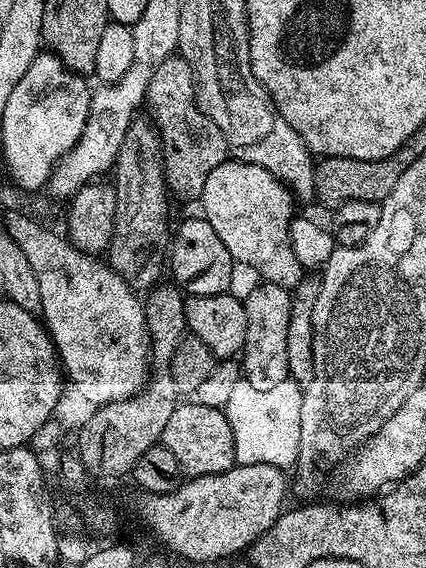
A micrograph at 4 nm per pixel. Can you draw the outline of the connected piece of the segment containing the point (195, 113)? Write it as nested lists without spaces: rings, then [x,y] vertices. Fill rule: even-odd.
[[[180,54],[168,56],[159,70],[155,70],[145,99],[150,112],[148,115],[161,136],[166,185],[185,196],[200,197],[207,174],[226,160],[230,150],[223,130],[219,130],[219,126],[215,126],[215,122],[211,122],[211,118],[207,118],[207,114],[203,114],[197,105],[193,71]]]

